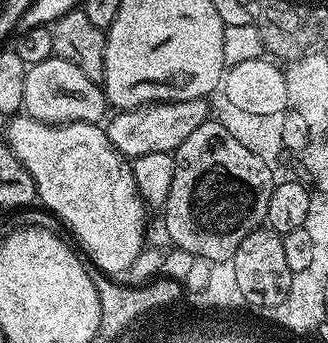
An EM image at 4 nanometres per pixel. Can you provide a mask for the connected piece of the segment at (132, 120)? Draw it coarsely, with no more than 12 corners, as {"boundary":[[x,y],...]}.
{"boundary":[[205,100],[115,112],[123,157],[173,153],[208,120]]}

